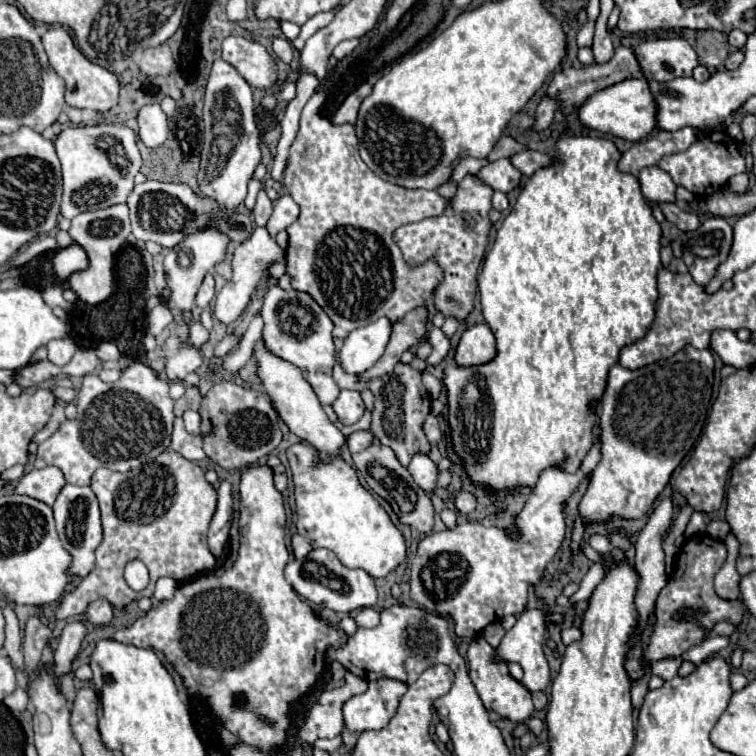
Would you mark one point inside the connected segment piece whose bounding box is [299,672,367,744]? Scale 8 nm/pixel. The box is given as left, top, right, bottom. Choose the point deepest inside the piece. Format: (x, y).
(325, 719)

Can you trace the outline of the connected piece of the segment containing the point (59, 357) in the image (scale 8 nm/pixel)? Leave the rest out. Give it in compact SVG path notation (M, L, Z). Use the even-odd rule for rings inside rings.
M61 338L61 340L55 340L55 342L49 342L47 344L47 350L49 350L49 360L57 366L65 366L75 350L77 350L77 344L71 340L71 338Z

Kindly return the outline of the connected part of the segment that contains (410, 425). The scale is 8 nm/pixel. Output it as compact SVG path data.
M335 362L333 366L333 380L337 382L337 386L345 388L345 386L367 386L373 394L375 394L375 408L373 408L373 422L371 422L371 430L375 434L375 438L389 446L397 460L407 468L411 458L415 454L429 454L431 452L431 444L423 432L423 422L431 412L431 396L425 390L425 386L421 384L421 372L413 370L409 364L397 364L393 372L369 380L369 382L361 382L355 374L347 374L339 362Z

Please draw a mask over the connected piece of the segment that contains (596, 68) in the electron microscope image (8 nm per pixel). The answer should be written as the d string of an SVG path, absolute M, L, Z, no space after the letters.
M619 46L619 48L615 48L615 54L611 56L611 60L605 62L605 64L589 64L587 68L579 68L579 70L567 68L567 70L563 70L561 74L555 74L553 80L549 82L547 96L557 98L559 102L563 102L563 104L561 104L561 110L563 110L565 114L569 114L569 112L577 110L577 108L579 108L587 98L591 98L595 92L599 92L599 90L603 90L603 88L609 88L609 86L613 86L613 84L617 84L617 82L623 82L623 80L627 80L627 78L643 78L643 72L641 72L641 68L639 68L639 62L637 62L633 50L631 50L631 48L625 48L625 46Z

